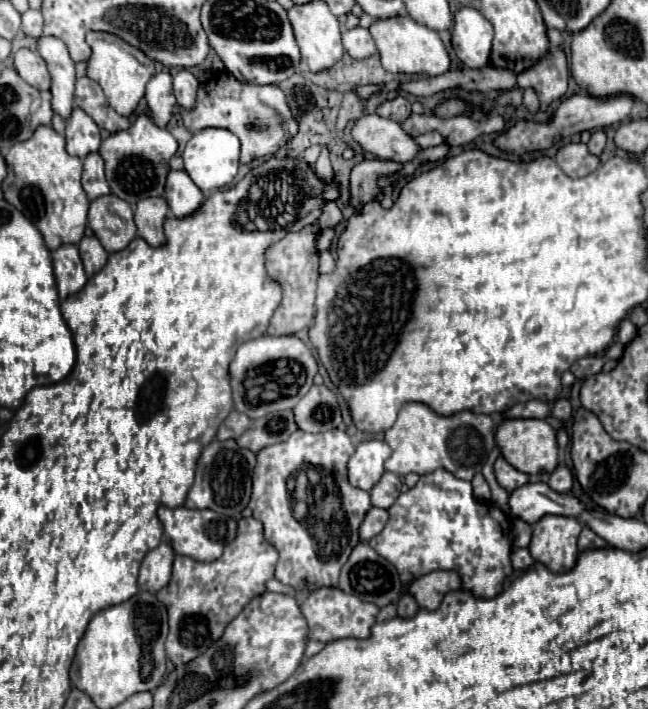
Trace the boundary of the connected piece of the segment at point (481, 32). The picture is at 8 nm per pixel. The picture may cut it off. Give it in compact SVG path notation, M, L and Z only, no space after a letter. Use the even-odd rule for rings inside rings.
M461 7L453 15L451 45L455 55L467 67L485 67L489 63L493 25L473 7Z

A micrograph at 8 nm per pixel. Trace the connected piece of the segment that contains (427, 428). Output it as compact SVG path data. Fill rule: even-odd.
M405 403L399 411L395 425L385 431L385 441L393 449L391 457L385 461L385 469L397 475L425 475L437 467L443 467L455 477L469 481L475 473L481 471L483 463L489 457L489 451L495 447L493 429L495 423L489 415L459 411L445 417L435 413L425 403Z

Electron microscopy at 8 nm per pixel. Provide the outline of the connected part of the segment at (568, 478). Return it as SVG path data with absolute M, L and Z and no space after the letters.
M559 465L553 473L547 475L547 485L559 493L569 493L573 485L573 473L565 465Z

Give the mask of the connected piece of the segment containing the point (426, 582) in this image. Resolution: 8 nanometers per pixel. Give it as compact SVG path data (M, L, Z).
M433 571L409 585L409 593L417 599L419 607L429 611L437 609L443 597L455 589L461 589L461 577L457 571Z

